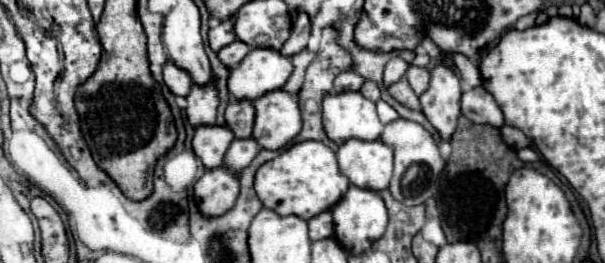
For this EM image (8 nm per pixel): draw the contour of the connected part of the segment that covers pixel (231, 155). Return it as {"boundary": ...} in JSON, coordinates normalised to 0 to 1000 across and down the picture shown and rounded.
{"boundary":[[[417,521],[413,529],[387,529],[370,589],[370,620],[374,620],[377,650],[393,658],[413,627],[413,612],[423,597],[426,574],[430,574],[430,551],[423,544],[423,529],[417,529]]]}

